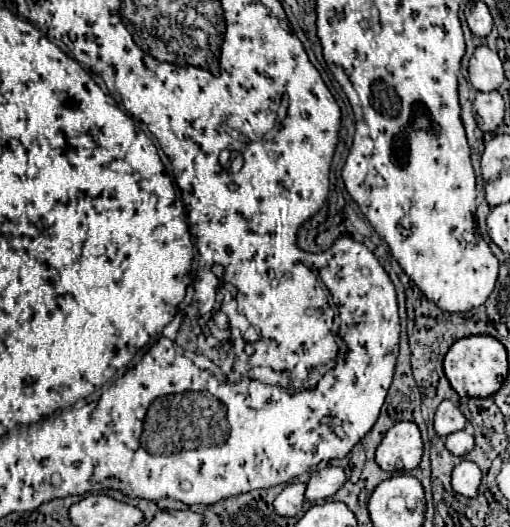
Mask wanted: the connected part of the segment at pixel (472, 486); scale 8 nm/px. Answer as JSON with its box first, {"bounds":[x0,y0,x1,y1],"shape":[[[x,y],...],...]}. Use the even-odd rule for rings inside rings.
{"bounds":[452,461,482,497],"shape":[[[460,461],[452,471],[452,489],[464,497],[476,497],[482,473],[476,463]]]}

